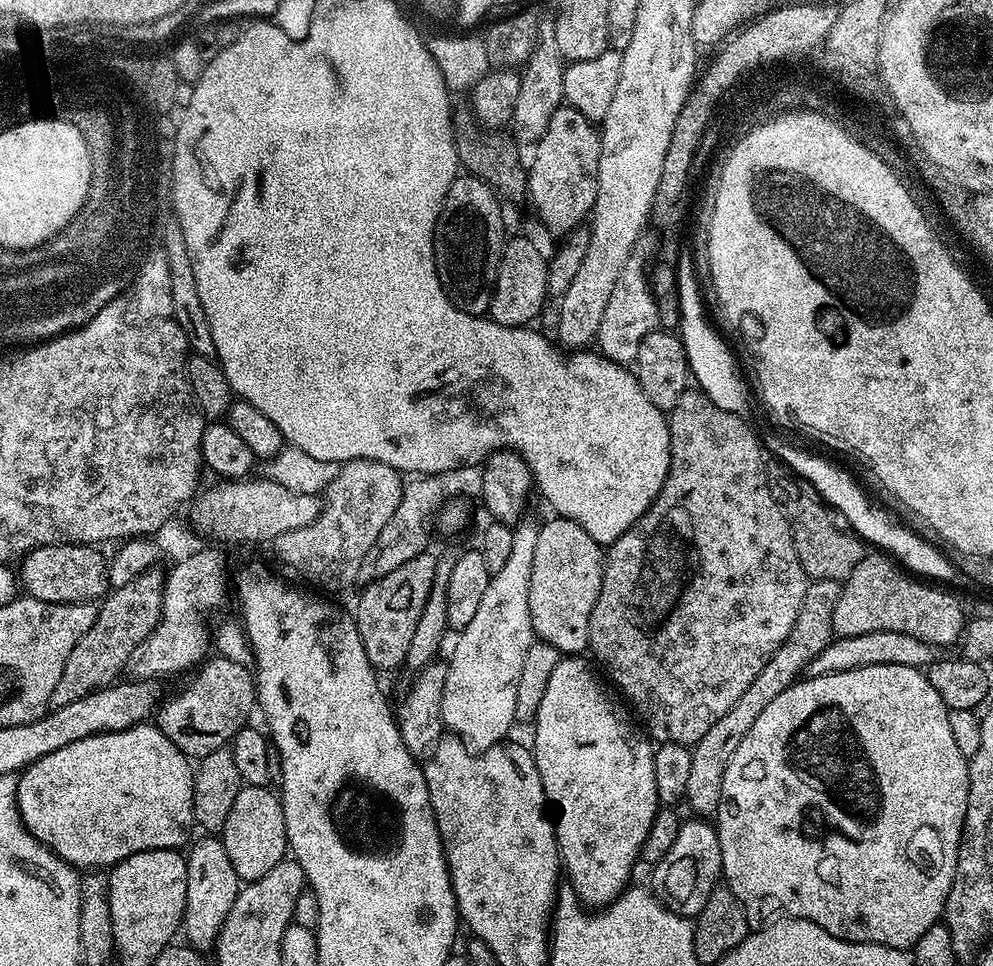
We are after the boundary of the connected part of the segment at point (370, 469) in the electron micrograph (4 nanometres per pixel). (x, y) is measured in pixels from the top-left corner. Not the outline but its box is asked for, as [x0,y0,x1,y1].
[274,460,405,590]

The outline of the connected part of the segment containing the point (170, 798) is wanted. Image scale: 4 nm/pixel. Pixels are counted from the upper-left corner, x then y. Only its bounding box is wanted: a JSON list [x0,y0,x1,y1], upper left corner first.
[16,722,194,870]

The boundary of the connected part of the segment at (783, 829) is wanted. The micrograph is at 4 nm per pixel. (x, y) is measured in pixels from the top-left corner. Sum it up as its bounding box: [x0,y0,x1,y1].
[714,666,969,950]

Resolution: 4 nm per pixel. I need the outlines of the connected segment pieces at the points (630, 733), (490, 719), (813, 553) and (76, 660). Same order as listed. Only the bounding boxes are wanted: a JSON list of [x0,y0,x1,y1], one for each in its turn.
[[530,658,660,910],[442,518,539,752],[768,462,866,581],[48,570,165,708]]

